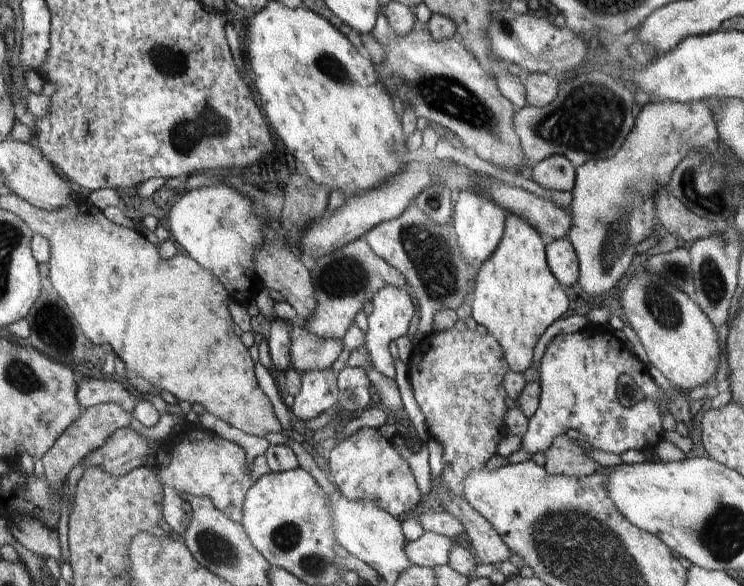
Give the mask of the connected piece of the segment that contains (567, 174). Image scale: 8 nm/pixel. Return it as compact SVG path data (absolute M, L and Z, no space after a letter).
M552 155L530 166L529 177L546 190L571 192L575 172L575 166L565 156Z

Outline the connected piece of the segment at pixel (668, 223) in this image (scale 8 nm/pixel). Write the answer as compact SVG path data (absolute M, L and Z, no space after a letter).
M669 189L655 192L657 222L664 225L667 232L688 242L722 231L723 224L711 223L688 210Z

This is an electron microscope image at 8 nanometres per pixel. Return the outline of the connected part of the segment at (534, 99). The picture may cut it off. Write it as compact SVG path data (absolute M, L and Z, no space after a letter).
M526 73L523 82L527 104L531 107L550 104L558 94L559 82L552 74Z

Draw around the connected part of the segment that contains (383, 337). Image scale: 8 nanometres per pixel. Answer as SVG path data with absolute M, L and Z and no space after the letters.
M390 285L382 287L372 297L373 310L368 319L368 333L365 336L365 344L369 357L374 367L390 379L395 379L396 370L394 360L390 355L389 344L392 340L400 338L400 336L408 335L410 328L410 320L416 311L414 298L410 295L408 289L399 289Z

